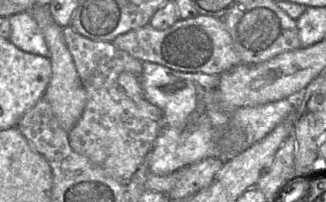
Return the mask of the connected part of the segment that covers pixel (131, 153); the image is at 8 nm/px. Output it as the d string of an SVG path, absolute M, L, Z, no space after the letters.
M70 24L62 29L62 35L87 96L80 119L68 133L70 146L76 153L99 165L110 177L127 185L142 165L145 156L152 150L161 126L160 121L143 115L118 83L120 74L124 72L133 74L140 81L143 62L118 49L112 42L94 41L80 35Z

